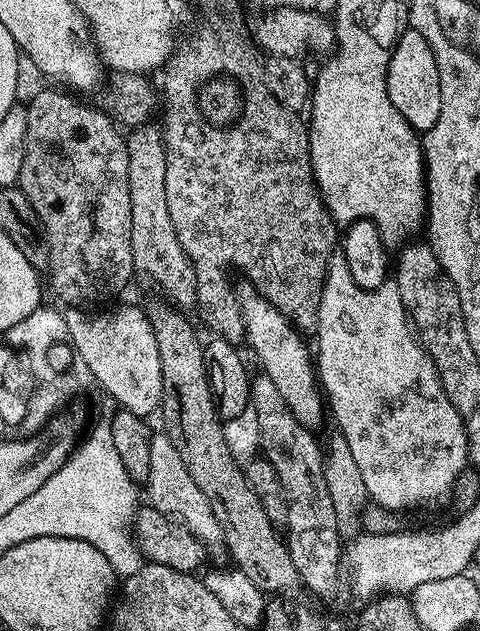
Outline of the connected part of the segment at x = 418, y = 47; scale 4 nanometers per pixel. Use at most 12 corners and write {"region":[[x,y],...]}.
{"region":[[409,28],[390,56],[390,104],[434,128],[442,88],[434,52]]}

